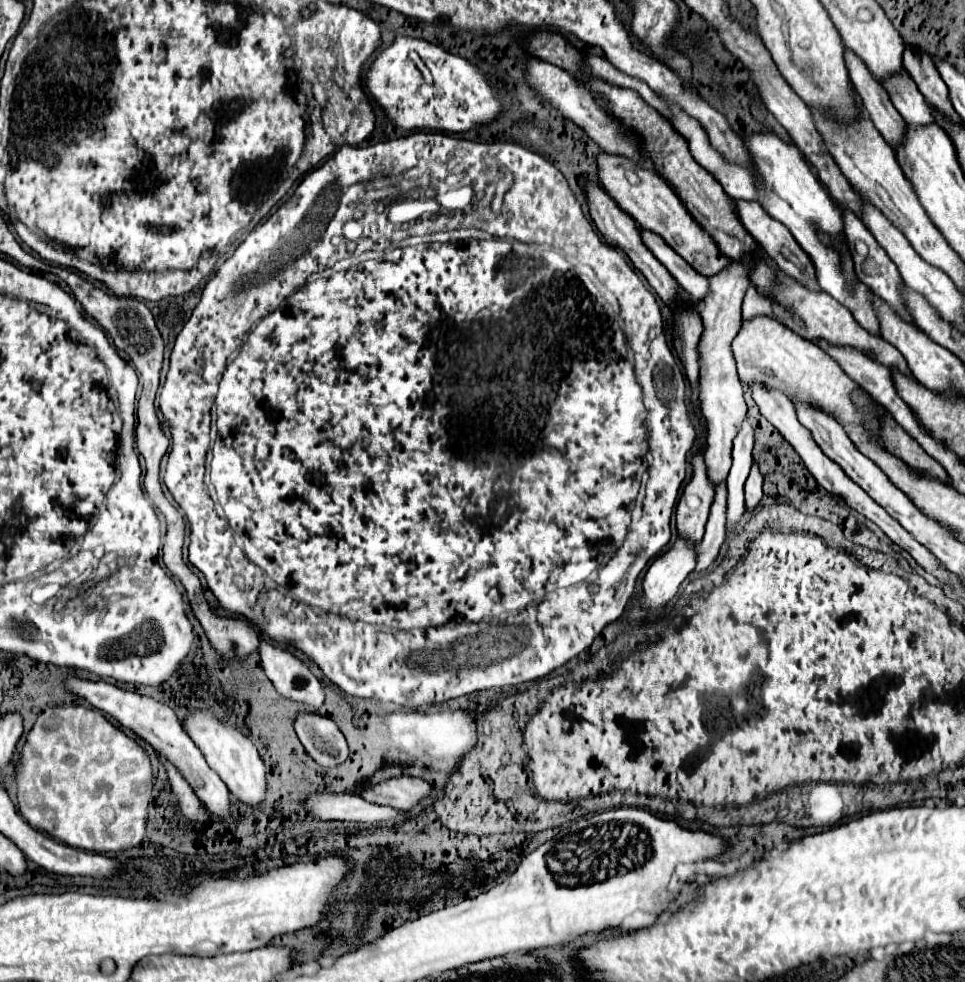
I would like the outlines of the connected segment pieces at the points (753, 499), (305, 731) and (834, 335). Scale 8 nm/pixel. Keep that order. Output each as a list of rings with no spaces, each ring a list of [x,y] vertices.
[[[756,464],[752,466],[744,488],[746,488],[746,510],[752,512],[752,510],[756,510],[756,506],[762,500],[762,474],[760,474],[760,470],[756,470]]]
[[[300,714],[296,716],[294,726],[302,746],[320,766],[334,768],[348,760],[350,750],[346,738],[330,718],[318,714]]]
[[[786,274],[780,276],[780,282],[784,282],[784,286],[780,286],[780,298],[784,298],[784,306],[772,306],[772,302],[764,302],[764,298],[760,298],[760,294],[756,294],[756,290],[748,290],[746,298],[742,302],[742,322],[748,322],[756,316],[768,316],[768,318],[778,320],[780,324],[784,324],[786,328],[790,328],[792,332],[802,336],[804,340],[810,340],[810,342],[826,340],[832,346],[850,346],[850,348],[856,348],[860,352],[870,352],[874,356],[874,360],[880,362],[882,366],[896,368],[904,376],[914,378],[914,374],[908,368],[908,362],[904,360],[904,356],[890,342],[886,342],[884,338],[876,338],[876,336],[868,334],[852,318],[852,314],[848,310],[844,310],[844,306],[840,306],[830,294],[826,294],[826,292],[814,294],[814,292],[806,290],[802,284],[798,284],[796,280],[786,278]]]

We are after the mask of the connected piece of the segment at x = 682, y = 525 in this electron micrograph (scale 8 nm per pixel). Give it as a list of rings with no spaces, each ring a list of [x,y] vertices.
[[[702,454],[694,456],[692,466],[694,466],[694,476],[684,488],[684,494],[676,508],[676,528],[682,538],[688,538],[688,542],[698,544],[702,540],[710,504],[714,500],[714,490],[712,486],[708,486]]]

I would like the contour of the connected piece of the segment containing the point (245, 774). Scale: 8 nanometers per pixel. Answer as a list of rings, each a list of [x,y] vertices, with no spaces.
[[[196,710],[194,714],[190,714],[186,718],[184,728],[186,728],[188,736],[194,740],[194,744],[202,750],[210,768],[224,780],[224,784],[228,786],[228,790],[232,792],[234,798],[238,798],[246,806],[258,806],[266,800],[266,792],[268,792],[266,766],[264,766],[258,750],[254,748],[254,744],[242,732],[220,722],[210,712],[202,712],[202,710]]]

